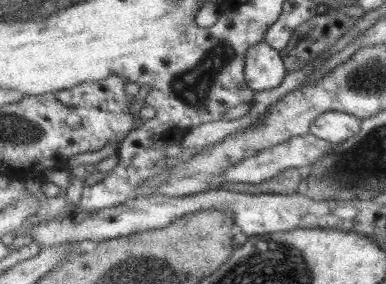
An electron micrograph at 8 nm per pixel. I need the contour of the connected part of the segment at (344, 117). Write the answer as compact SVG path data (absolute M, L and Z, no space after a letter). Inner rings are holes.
M325 111L310 123L308 133L329 143L341 143L360 130L361 120L344 111Z

